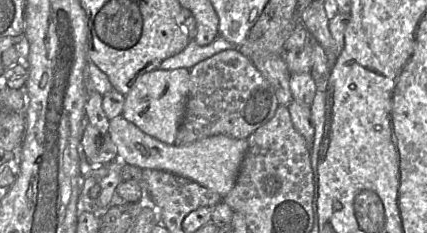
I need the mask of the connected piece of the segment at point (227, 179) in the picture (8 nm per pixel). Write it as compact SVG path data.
M122 115L110 120L108 133L117 148L118 158L141 169L157 169L188 178L225 197L234 187L239 168L246 153L247 139L226 135L206 137L184 146L166 144L144 133Z

